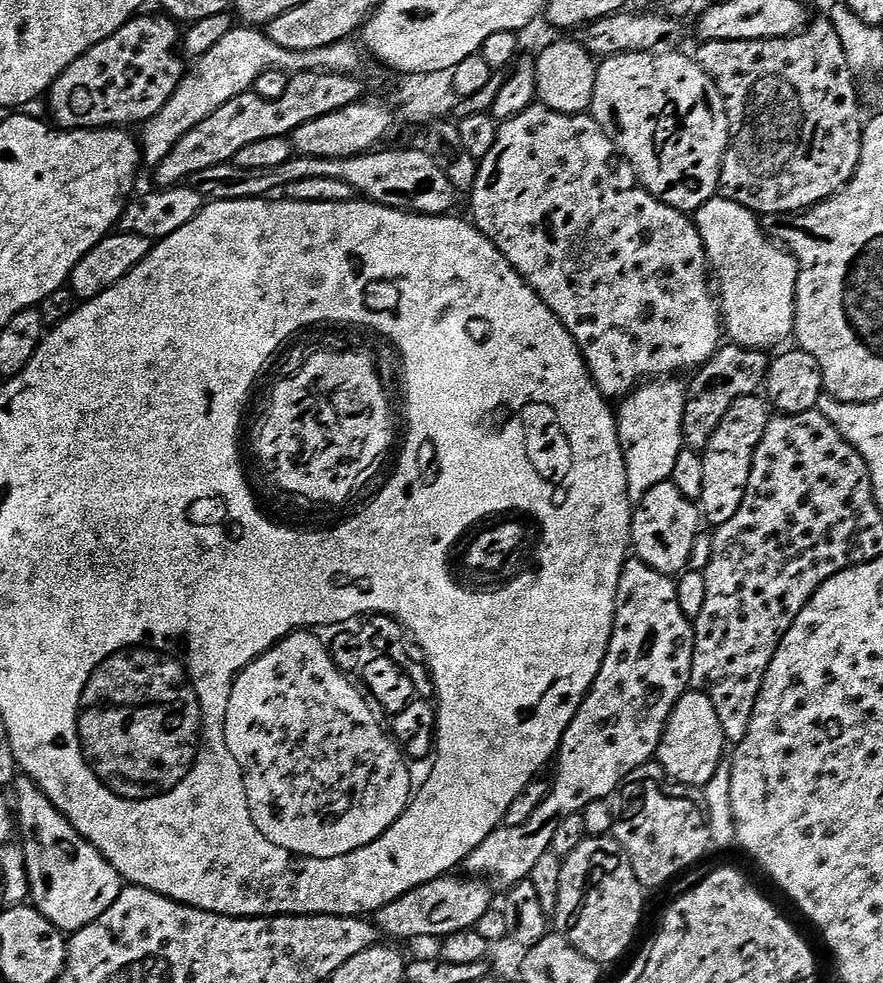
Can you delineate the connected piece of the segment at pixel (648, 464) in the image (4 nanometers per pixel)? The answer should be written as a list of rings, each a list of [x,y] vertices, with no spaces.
[[[664,378],[659,382],[644,382],[631,394],[623,397],[620,412],[618,408],[618,431],[620,448],[628,452],[624,455],[626,462],[626,478],[628,479],[628,496],[633,502],[641,500],[646,493],[654,490],[654,486],[671,481],[674,462],[678,462],[676,444],[685,447],[684,410],[688,406],[689,397],[686,388],[679,384],[676,378]]]

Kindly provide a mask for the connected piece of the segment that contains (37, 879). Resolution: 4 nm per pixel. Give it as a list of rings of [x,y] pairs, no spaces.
[[[23,774],[17,775],[14,781],[14,815],[18,821],[18,836],[22,841],[24,861],[28,871],[28,891],[31,903],[48,919],[54,927],[65,934],[77,932],[90,922],[94,922],[118,898],[122,887],[122,877],[114,870],[114,866],[98,851],[88,839],[78,834],[76,827],[65,818],[46,798],[39,786]]]

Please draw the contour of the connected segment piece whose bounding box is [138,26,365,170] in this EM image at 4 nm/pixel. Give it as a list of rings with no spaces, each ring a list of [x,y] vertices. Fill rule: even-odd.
[[[259,27],[232,28],[226,38],[221,38],[211,50],[206,50],[206,54],[195,61],[196,66],[193,70],[191,67],[178,90],[170,94],[170,102],[166,102],[166,106],[162,106],[162,110],[158,110],[158,114],[142,126],[144,134],[139,135],[138,143],[143,163],[147,167],[149,164],[149,169],[155,170],[162,158],[166,158],[166,154],[170,154],[170,150],[174,150],[178,141],[186,138],[186,134],[190,134],[190,130],[194,130],[198,122],[206,122],[206,118],[210,118],[214,110],[222,110],[226,102],[238,98],[243,92],[253,91],[256,80],[266,74],[266,70],[278,68],[289,74],[309,70],[356,74],[363,66],[365,56],[365,53],[357,48],[352,42],[341,42],[313,52],[291,52],[275,44]]]

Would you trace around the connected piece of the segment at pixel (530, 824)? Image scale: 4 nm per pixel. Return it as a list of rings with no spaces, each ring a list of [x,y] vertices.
[[[629,558],[618,582],[616,621],[608,653],[602,662],[602,670],[598,670],[598,678],[588,691],[588,697],[564,731],[560,751],[554,760],[556,781],[551,781],[547,798],[542,806],[538,806],[538,810],[534,810],[534,814],[530,814],[525,824],[513,828],[497,828],[488,835],[486,842],[482,842],[482,846],[478,846],[468,855],[466,869],[468,868],[469,877],[497,880],[503,886],[529,879],[533,875],[531,872],[539,866],[540,859],[549,855],[554,834],[562,823],[562,818],[583,813],[584,808],[595,800],[608,800],[611,792],[616,787],[617,791],[630,773],[655,757],[670,714],[676,703],[684,697],[684,693],[689,691],[692,683],[695,641],[693,621],[686,614],[682,614],[682,606],[678,606],[676,580],[671,576],[663,576],[661,572],[655,572],[639,558]]]

